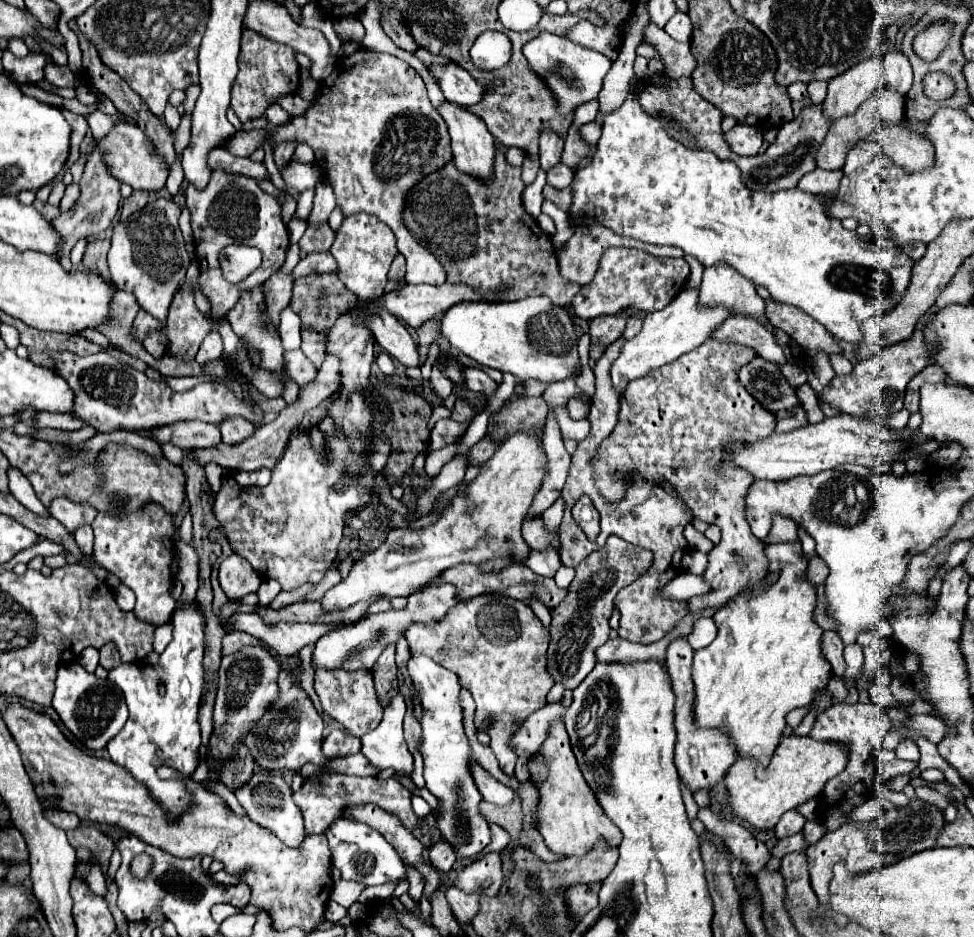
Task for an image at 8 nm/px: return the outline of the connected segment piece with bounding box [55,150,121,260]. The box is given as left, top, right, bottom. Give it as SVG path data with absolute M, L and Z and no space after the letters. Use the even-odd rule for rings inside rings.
M93 150L87 164L85 164L85 170L83 170L83 176L81 176L81 198L77 200L77 204L67 210L65 214L61 214L57 218L57 234L61 234L61 250L55 254L57 260L69 256L71 248L75 246L77 240L85 238L85 236L93 236L93 234L101 234L103 230L107 230L119 210L119 202L121 202L121 182L117 182L107 170L105 170L105 164L103 164L103 158L101 158L101 150Z

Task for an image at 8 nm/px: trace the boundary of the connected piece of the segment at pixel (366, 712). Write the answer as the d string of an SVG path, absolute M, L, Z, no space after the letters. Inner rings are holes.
M317 670L315 672L315 692L321 700L323 710L343 724L353 736L363 736L373 730L381 720L381 708L377 702L377 694L373 688L373 676L369 670L357 670L353 674L345 670Z

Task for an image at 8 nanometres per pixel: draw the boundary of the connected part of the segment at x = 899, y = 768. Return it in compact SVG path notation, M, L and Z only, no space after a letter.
M894 759L893 761L886 763L884 771L879 774L879 780L886 783L889 779L899 774L909 774L916 768L917 765L917 762Z

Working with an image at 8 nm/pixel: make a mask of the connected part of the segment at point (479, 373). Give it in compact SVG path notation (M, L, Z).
M461 366L461 378L465 382L465 386L473 392L485 392L487 396L495 392L497 382L491 380L481 368L469 368L469 366Z

